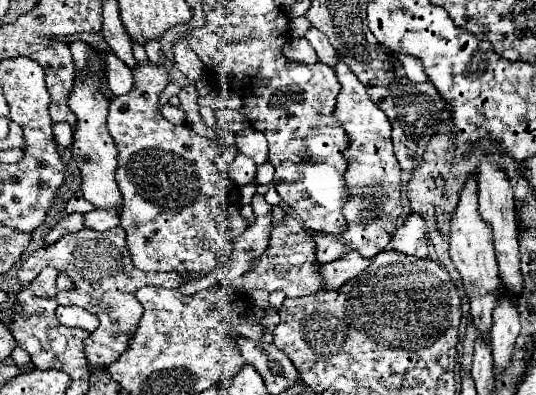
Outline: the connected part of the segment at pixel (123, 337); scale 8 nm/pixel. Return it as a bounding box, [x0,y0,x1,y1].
[17,225,185,369]

